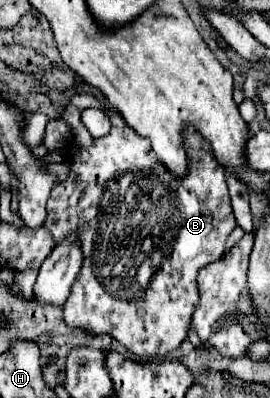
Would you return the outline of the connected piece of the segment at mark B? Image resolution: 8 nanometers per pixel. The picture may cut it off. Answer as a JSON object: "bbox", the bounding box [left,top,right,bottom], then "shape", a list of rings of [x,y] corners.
{"bbox":[45,94,237,356],"shape":[[[75,94],[67,110],[63,112],[63,120],[71,124],[75,136],[73,146],[69,146],[73,170],[67,182],[61,182],[51,190],[51,198],[47,202],[49,214],[45,220],[45,228],[53,234],[55,242],[59,242],[59,236],[69,234],[77,224],[81,230],[85,254],[83,268],[71,288],[71,296],[65,302],[63,318],[69,326],[81,326],[95,334],[109,334],[137,356],[163,356],[173,352],[187,338],[189,320],[197,306],[195,276],[199,268],[205,268],[207,264],[223,256],[225,240],[237,226],[227,192],[225,170],[211,154],[209,142],[205,142],[191,130],[191,170],[185,176],[189,178],[189,186],[185,180],[183,192],[183,184],[179,178],[169,180],[169,170],[159,164],[157,156],[153,154],[151,142],[135,134],[135,130],[123,122],[119,112],[103,108],[111,118],[111,132],[103,138],[93,138],[89,134],[89,130],[81,122],[81,112],[85,108],[95,108],[95,102],[97,100],[91,94]]]}

